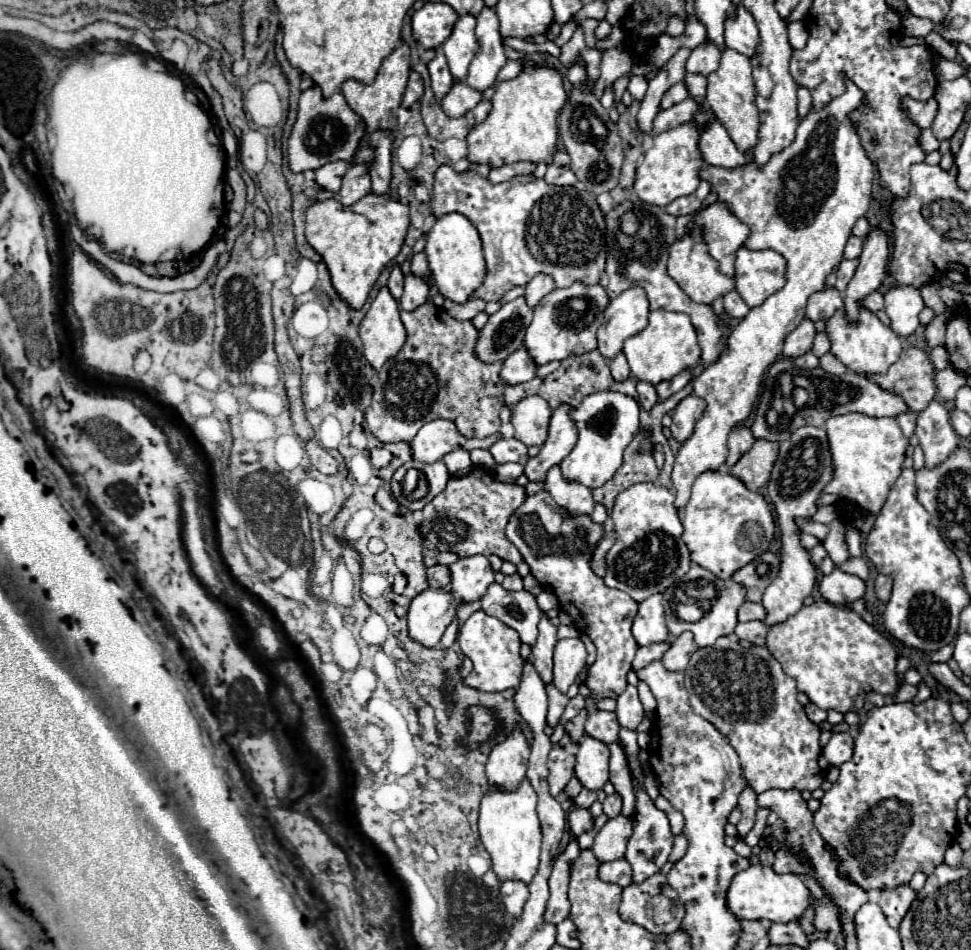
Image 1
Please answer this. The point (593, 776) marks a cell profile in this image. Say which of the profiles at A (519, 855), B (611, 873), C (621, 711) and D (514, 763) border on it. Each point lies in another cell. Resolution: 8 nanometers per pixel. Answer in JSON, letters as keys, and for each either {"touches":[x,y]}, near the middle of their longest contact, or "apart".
{"A":"apart","B":"apart","C":"apart","D":"apart"}

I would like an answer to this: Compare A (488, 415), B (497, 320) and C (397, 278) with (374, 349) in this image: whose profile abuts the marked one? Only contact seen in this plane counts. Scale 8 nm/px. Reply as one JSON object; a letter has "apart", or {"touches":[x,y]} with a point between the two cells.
{"A":{"touches":[401,347]},"B":"apart","C":{"touches":[391,295]}}

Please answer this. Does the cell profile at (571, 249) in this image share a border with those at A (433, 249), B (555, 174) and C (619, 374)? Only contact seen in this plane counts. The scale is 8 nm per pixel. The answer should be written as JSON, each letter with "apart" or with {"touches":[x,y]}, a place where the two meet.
{"A":{"touches":[479,238]},"B":{"touches":[558,185]},"C":"apart"}

